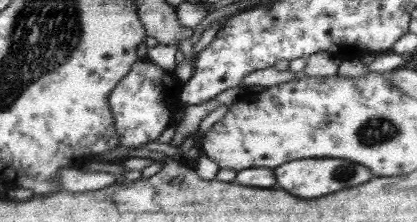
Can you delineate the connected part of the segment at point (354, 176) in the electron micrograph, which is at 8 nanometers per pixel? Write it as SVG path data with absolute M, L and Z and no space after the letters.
M307 157L284 162L276 166L273 171L275 177L274 188L285 190L289 194L295 194L297 198L311 200L319 198L343 188L351 188L367 182L371 178L372 172L364 166L342 158L319 158Z

